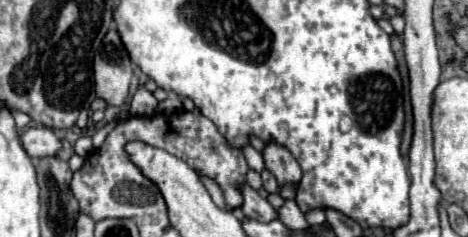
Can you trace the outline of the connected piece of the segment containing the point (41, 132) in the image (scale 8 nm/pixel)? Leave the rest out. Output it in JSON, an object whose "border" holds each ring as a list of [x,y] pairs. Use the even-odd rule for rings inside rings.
{"border":[[[30,127],[20,133],[20,143],[30,157],[56,155],[60,149],[58,135],[48,127]]]}

